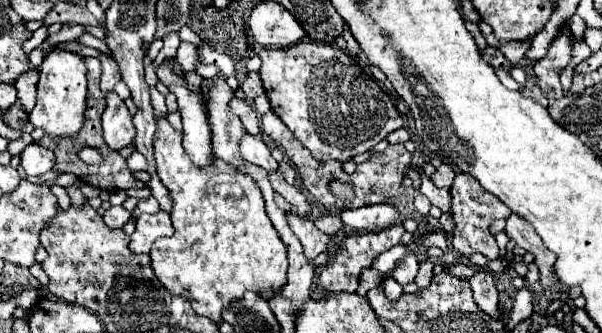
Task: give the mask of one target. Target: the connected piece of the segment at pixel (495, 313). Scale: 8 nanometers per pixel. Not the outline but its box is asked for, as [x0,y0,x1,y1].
[469,271,501,317]

